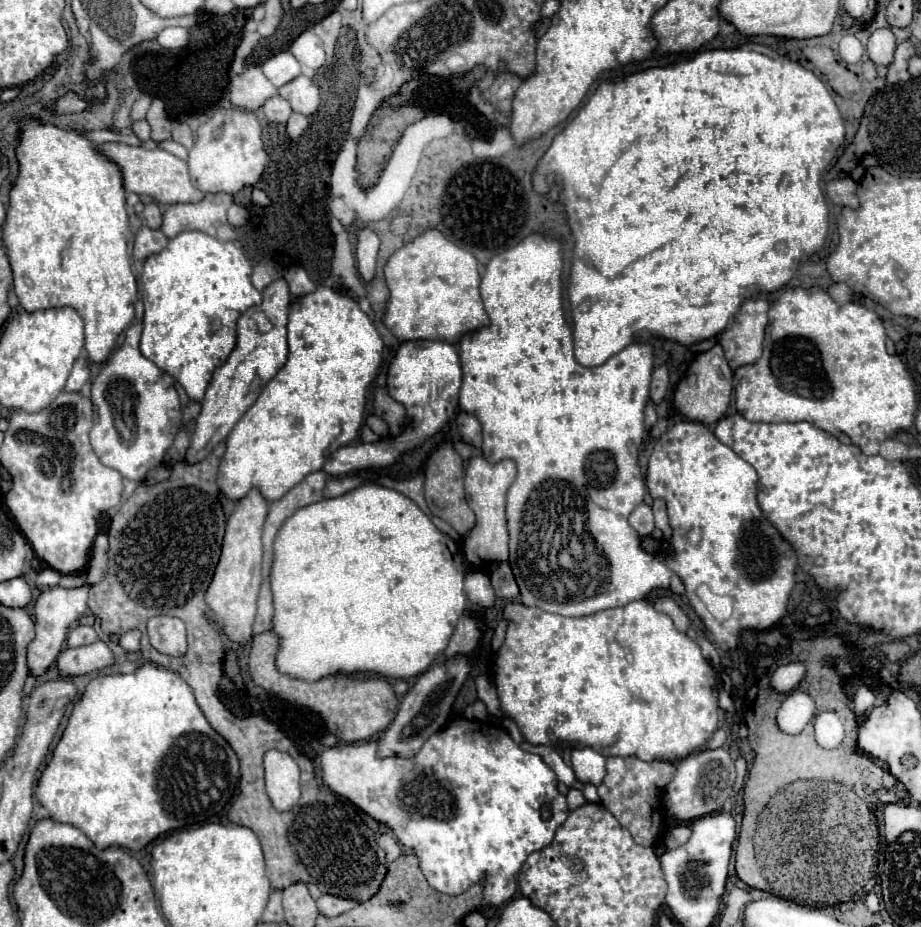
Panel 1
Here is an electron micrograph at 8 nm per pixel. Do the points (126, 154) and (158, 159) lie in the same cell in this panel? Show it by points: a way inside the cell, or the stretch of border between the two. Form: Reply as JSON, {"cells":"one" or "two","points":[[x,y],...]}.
{"cells":"one","points":[[133,153]]}

